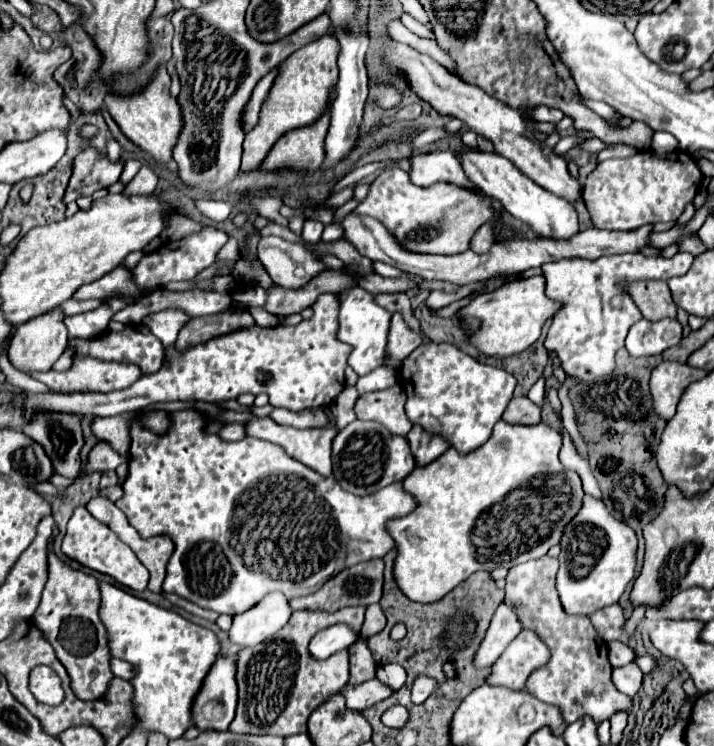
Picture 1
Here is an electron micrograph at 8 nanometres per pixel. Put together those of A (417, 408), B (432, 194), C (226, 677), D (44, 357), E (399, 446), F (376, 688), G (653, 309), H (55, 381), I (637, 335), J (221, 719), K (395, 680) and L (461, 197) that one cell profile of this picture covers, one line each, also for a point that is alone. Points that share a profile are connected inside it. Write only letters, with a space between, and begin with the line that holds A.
A
B L
C J
D
E
F
G
H
I
K

